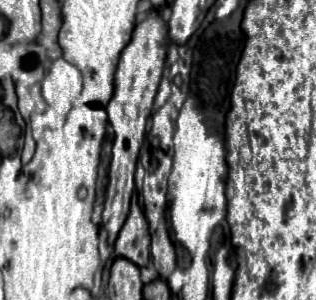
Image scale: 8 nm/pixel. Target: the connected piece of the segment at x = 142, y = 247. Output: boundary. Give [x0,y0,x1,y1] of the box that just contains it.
[111,194,151,268]

